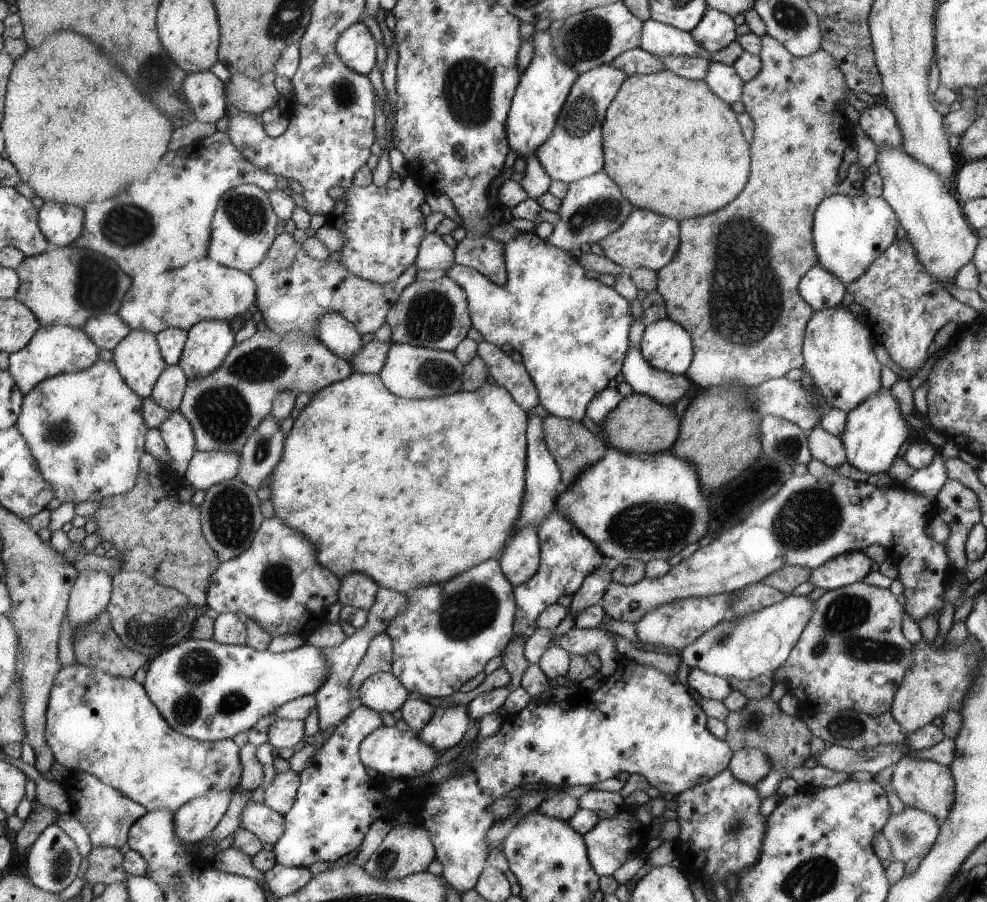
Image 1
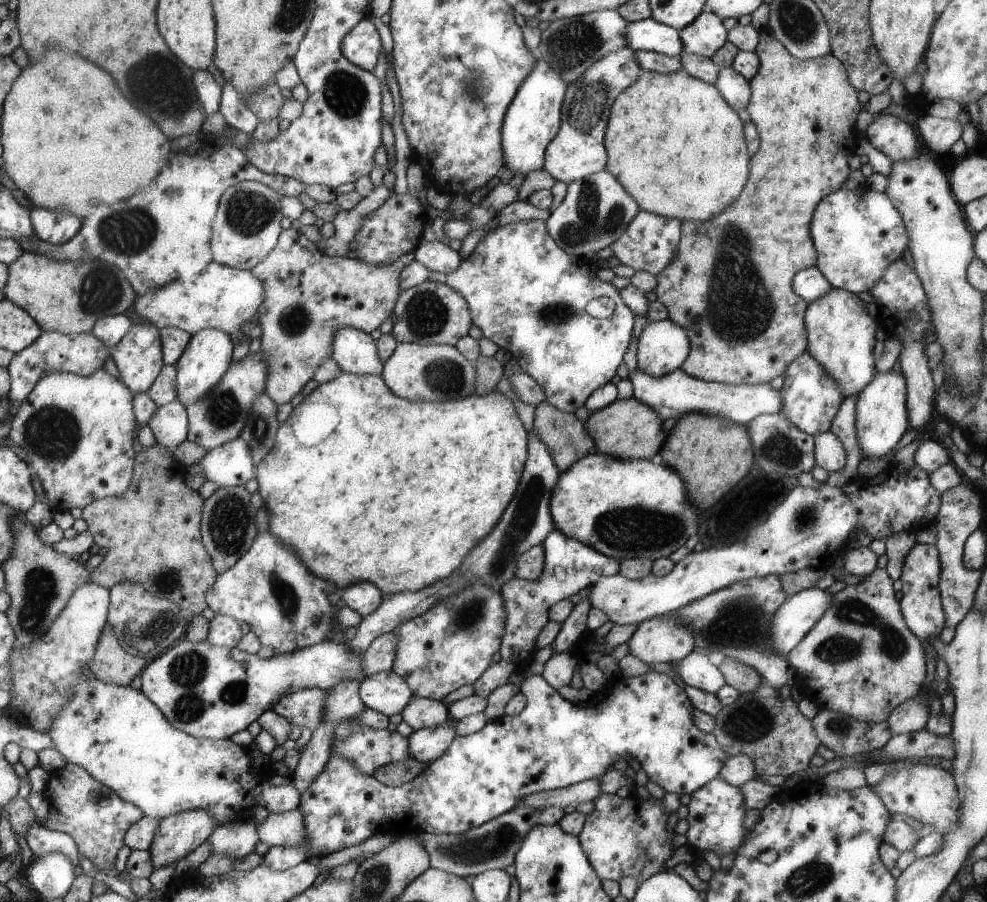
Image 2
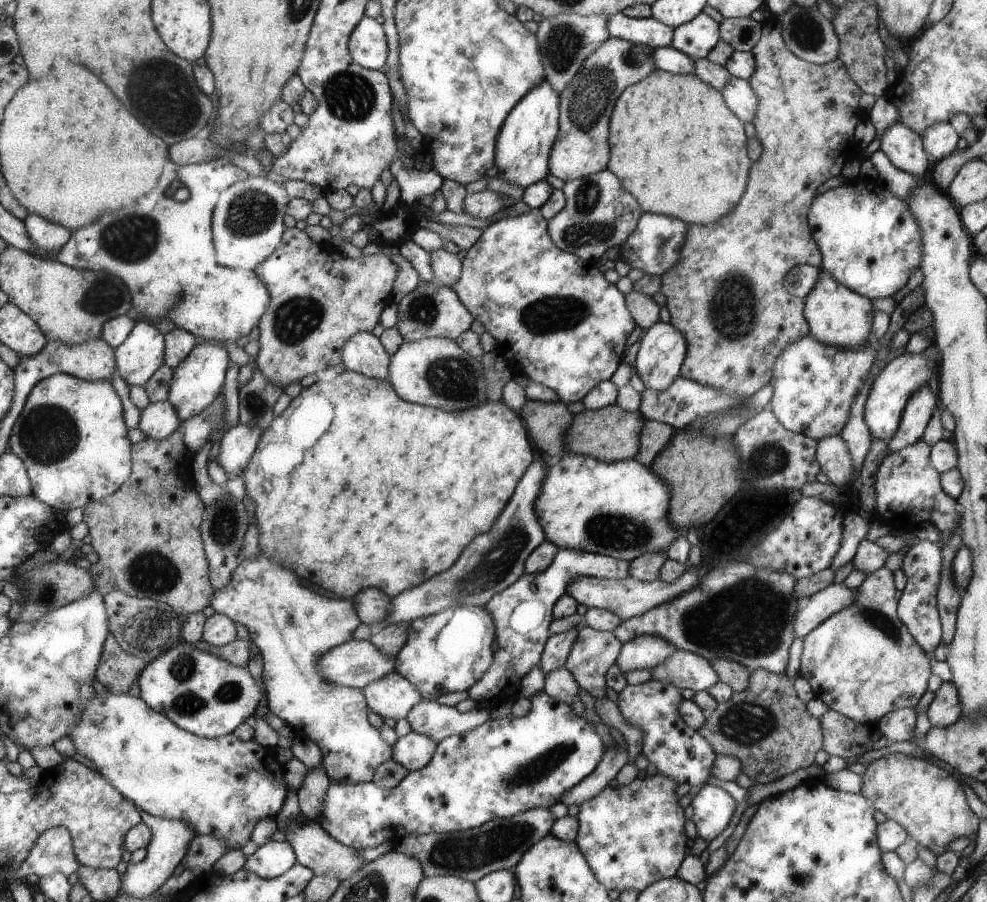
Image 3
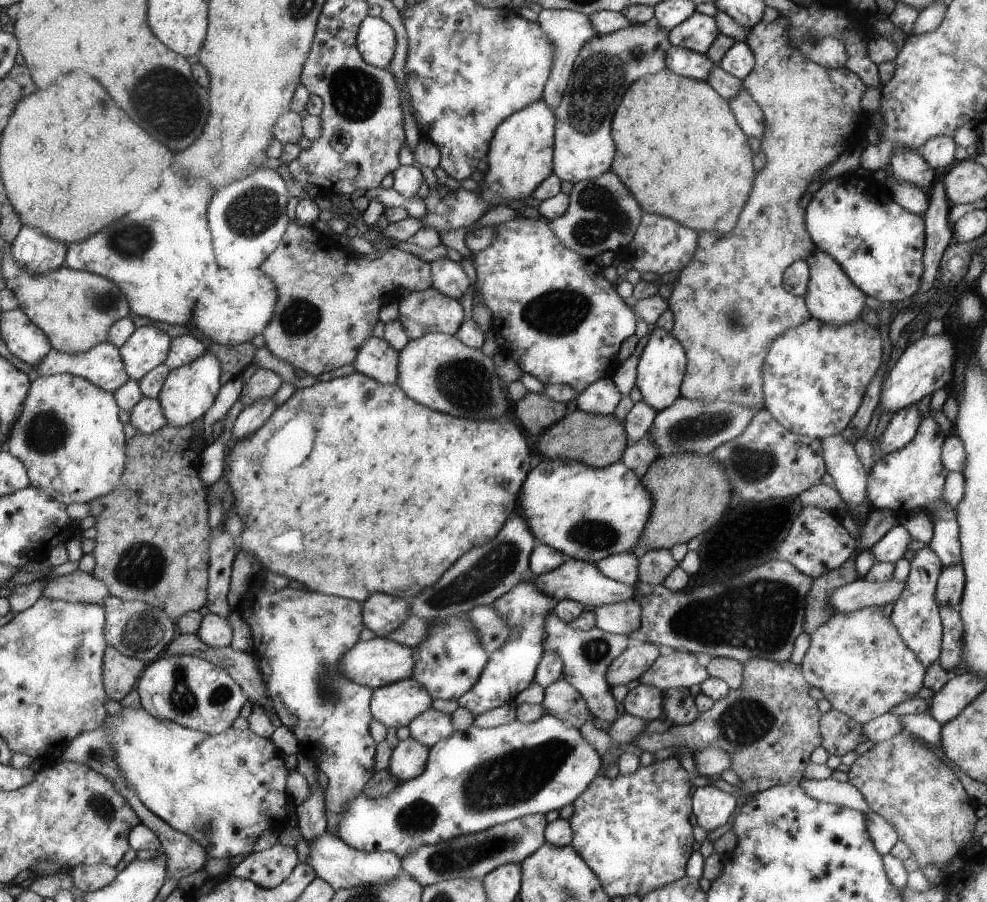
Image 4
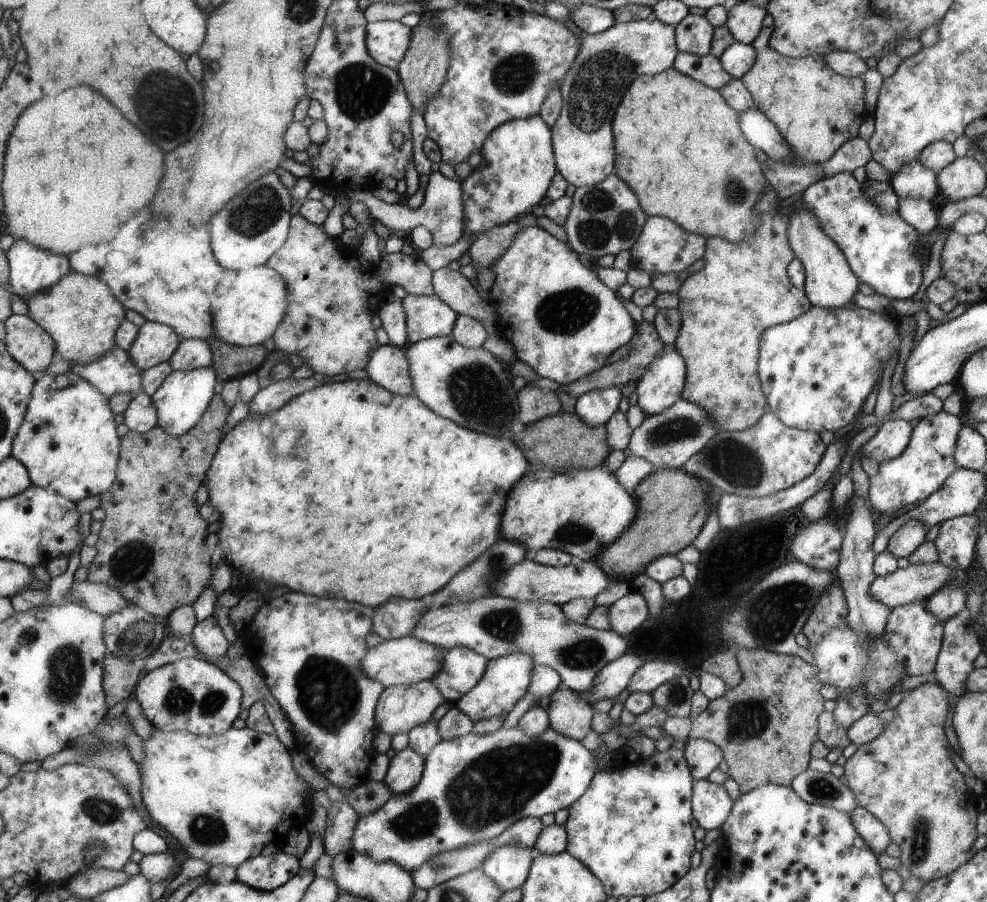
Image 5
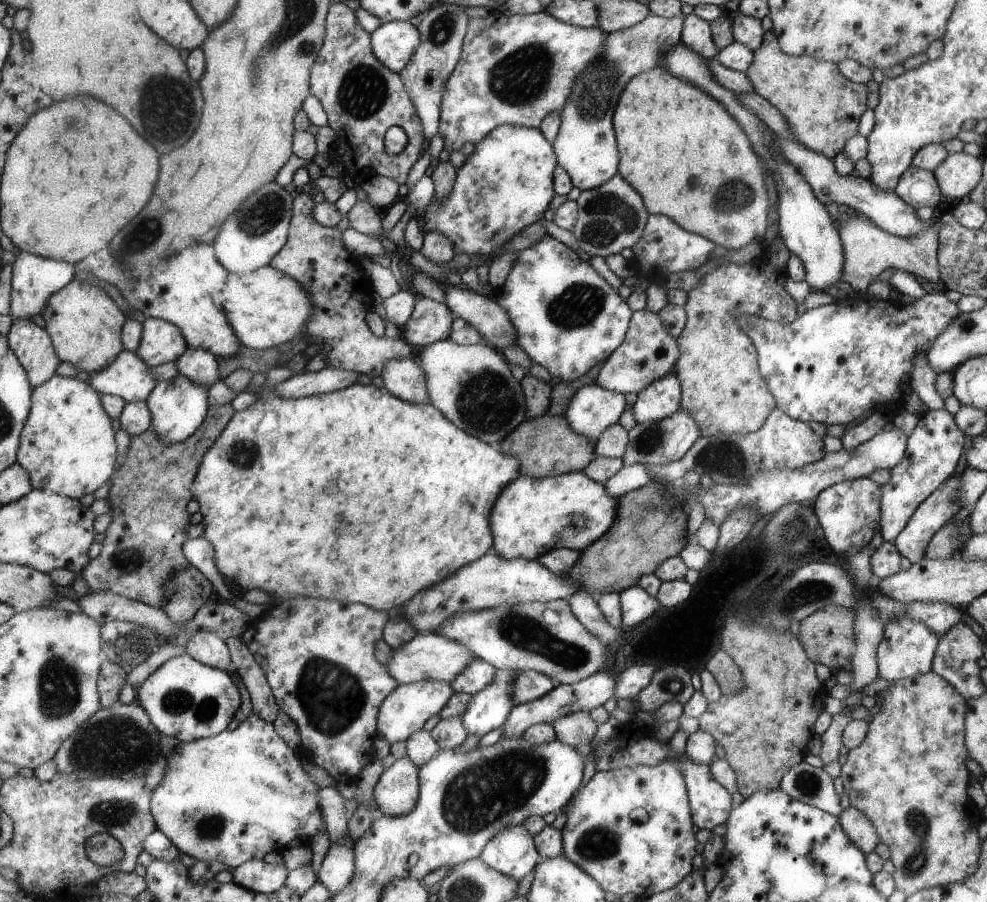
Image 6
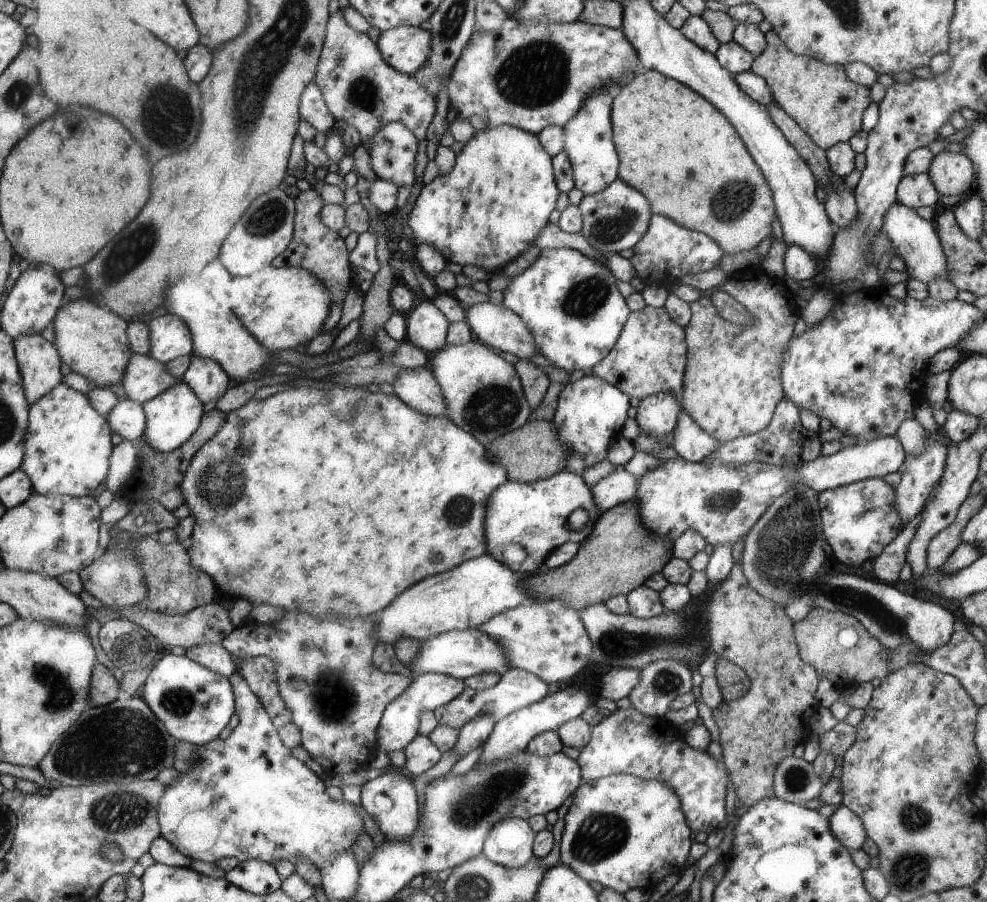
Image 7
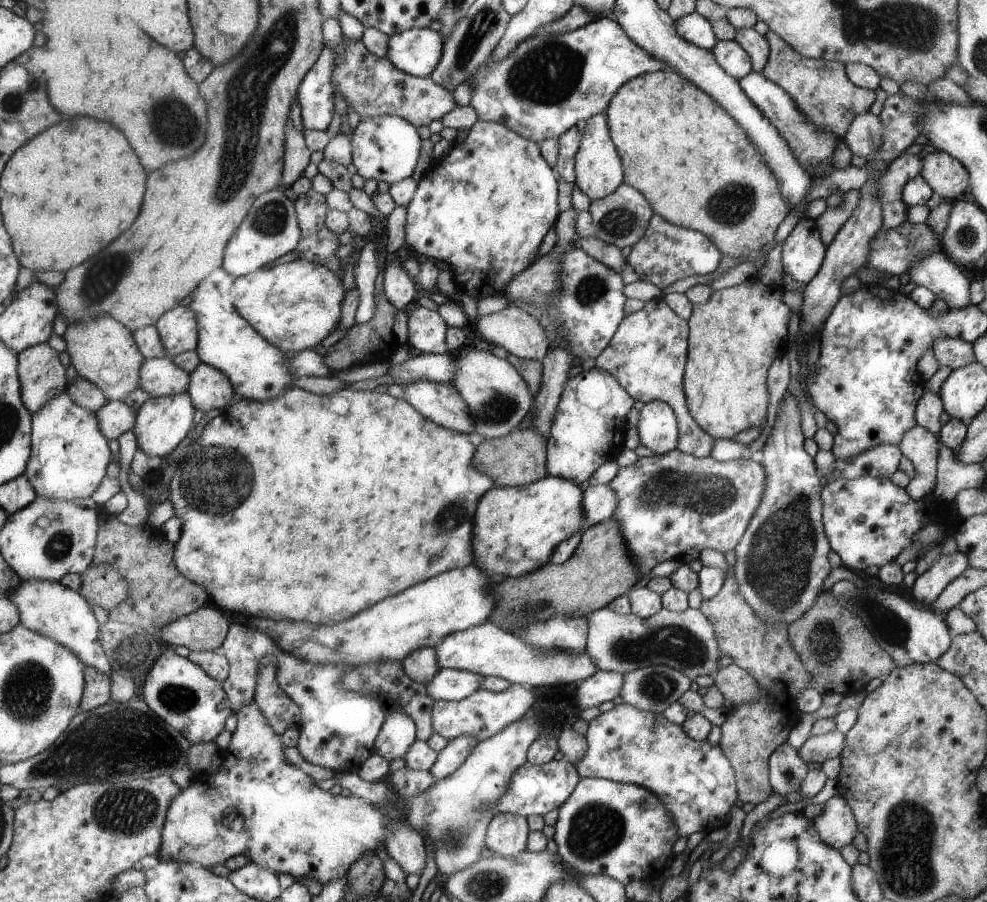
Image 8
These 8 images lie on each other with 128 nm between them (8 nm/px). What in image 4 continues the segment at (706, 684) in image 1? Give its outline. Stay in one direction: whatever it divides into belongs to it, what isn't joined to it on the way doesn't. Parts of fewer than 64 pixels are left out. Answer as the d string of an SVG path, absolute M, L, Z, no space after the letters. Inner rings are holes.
M663 650L651 666L639 675L638 682L662 691L673 687L688 689L693 684L701 684L708 676L694 654Z

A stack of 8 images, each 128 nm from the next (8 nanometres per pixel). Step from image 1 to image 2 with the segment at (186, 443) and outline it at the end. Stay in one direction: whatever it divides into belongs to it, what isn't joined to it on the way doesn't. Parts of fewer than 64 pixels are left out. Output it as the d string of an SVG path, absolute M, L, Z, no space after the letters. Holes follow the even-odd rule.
M173 399L158 406L146 425L151 429L157 444L165 448L175 448L186 439L186 410L177 399Z

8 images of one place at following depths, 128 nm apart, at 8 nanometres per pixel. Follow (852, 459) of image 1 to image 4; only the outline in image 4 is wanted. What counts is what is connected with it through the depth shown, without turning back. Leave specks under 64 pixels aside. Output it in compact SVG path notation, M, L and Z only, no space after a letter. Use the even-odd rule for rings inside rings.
M942 332L935 335L922 335L915 342L907 344L887 374L885 382L880 384L881 414L897 413L910 403L917 403L922 397L933 394L940 388L947 388L947 384L952 381L952 368L955 366L957 347L953 343L951 335Z

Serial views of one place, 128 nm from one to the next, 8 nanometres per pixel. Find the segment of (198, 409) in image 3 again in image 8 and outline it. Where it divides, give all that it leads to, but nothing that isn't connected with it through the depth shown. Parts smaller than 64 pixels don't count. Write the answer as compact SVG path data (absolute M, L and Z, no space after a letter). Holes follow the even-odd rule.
M187 392L178 395L150 397L135 410L134 425L130 428L136 438L136 446L147 456L162 457L171 451L180 449L184 444L185 436L191 428L191 418L195 412Z

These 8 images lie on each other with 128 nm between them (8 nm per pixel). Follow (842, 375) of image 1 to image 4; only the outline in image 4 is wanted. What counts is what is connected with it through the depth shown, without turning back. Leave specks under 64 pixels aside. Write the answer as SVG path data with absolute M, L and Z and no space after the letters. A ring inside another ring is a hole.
M817 247L812 248L804 261L809 269L804 298L810 316L832 325L845 324L861 318L859 312L861 312L861 306L863 306L865 294L851 282L838 262L829 253Z

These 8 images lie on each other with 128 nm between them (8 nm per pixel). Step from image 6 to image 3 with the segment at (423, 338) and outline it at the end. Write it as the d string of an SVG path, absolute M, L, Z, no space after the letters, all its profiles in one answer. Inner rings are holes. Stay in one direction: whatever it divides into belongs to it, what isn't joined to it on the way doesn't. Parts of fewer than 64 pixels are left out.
M423 281L397 302L396 329L404 342L414 341L425 337L445 337L457 340L463 331L469 329L474 317L466 305L458 299L457 293L449 287L437 284L435 281Z

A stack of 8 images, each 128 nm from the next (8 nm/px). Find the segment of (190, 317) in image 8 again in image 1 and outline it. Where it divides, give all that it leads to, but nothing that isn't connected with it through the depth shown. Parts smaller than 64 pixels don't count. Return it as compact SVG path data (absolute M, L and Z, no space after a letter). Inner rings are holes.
M144 328L130 329L114 348L114 361L126 385L143 399L149 397L166 367L156 335Z

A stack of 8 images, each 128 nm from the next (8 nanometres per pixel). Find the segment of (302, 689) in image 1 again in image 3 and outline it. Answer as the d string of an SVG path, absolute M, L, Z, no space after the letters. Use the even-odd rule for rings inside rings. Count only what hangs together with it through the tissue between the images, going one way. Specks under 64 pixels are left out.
M355 638L337 647L331 647L318 660L317 666L323 679L336 685L359 690L376 680L383 679L390 673L397 673L396 658L393 655L384 655L371 641ZM185 642L176 644L169 651L162 652L157 659L146 664L145 670L137 679L140 688L138 697L147 706L159 710L180 729L208 739L231 733L238 724L254 714L254 710L262 703L264 696L264 683L257 684L246 667L236 667L218 656L193 648Z

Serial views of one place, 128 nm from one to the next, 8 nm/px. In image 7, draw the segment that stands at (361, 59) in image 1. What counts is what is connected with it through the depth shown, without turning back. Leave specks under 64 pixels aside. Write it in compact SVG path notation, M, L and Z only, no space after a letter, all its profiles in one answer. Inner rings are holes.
M403 25L380 31L375 44L388 65L412 75L430 56L431 40L428 30Z

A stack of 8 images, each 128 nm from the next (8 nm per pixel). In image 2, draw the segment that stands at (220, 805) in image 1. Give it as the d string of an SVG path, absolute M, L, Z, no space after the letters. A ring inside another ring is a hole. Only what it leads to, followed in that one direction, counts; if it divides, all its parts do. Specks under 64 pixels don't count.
M201 810L178 812L160 819L148 850L151 872L175 864L195 850L215 826L214 818Z

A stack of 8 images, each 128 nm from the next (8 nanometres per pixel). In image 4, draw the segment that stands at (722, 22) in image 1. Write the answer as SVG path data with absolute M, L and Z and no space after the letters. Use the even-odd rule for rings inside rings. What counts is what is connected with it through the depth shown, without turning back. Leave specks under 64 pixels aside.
M695 12L689 19L669 30L668 36L671 45L703 55L718 33L714 17Z

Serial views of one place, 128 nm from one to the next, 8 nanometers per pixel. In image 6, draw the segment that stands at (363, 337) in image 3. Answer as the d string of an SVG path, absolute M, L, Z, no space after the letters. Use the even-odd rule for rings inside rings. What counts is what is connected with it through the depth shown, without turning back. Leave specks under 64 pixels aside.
M413 358L391 359L380 376L383 386L394 397L410 403L429 404L425 373Z

